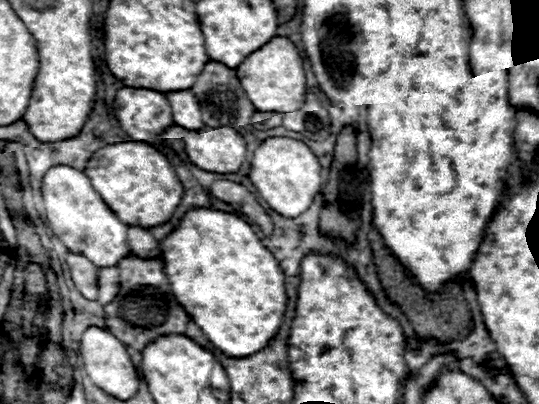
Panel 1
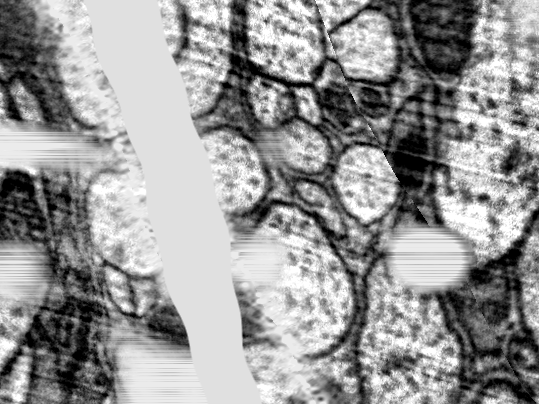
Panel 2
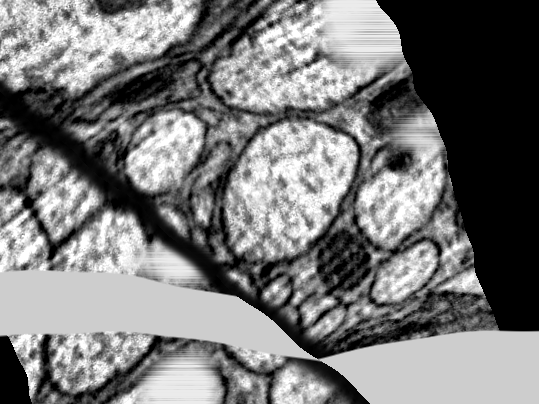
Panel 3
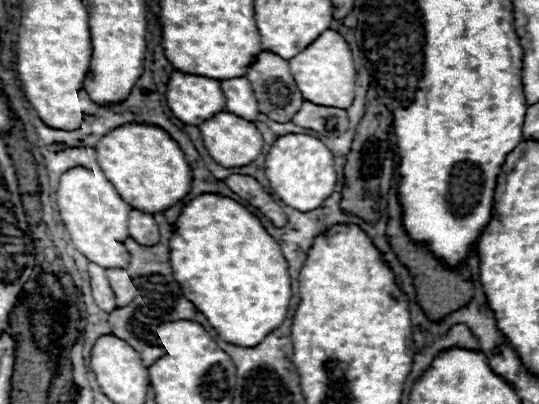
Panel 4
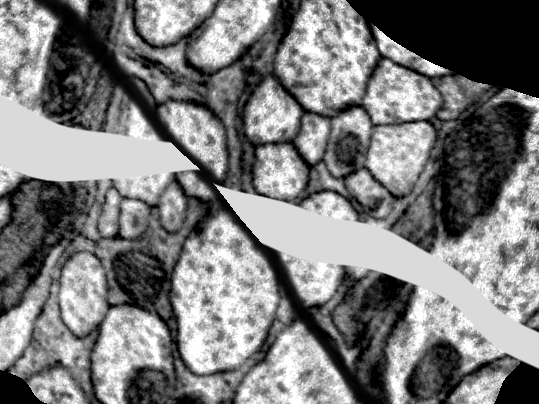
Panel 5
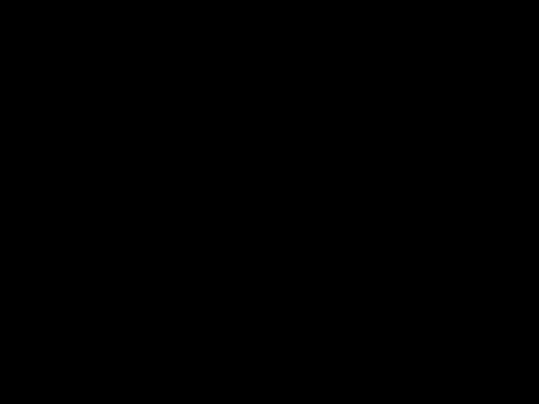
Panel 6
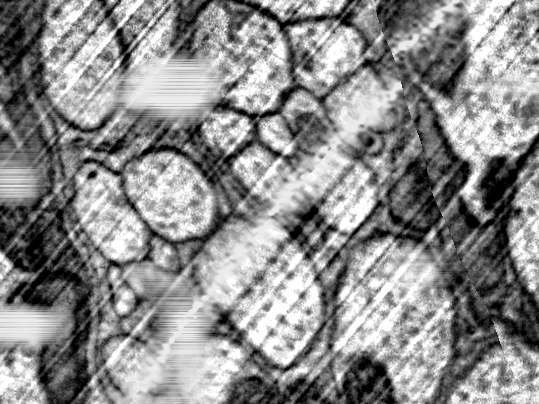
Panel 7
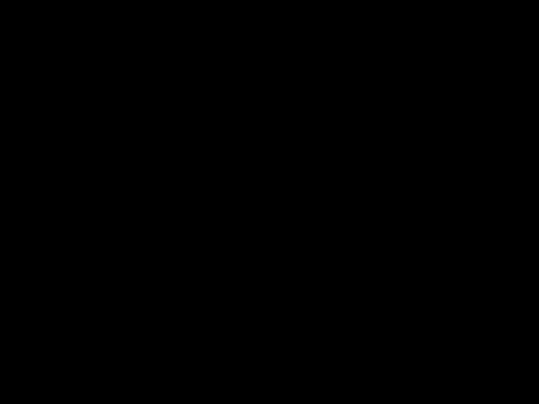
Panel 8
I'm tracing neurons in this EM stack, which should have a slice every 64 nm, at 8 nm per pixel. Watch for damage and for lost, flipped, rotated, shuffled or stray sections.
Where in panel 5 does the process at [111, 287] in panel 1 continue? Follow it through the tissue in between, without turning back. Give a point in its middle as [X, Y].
[135, 215]

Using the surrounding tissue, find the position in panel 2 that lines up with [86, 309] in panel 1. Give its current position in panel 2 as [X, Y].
[123, 325]

